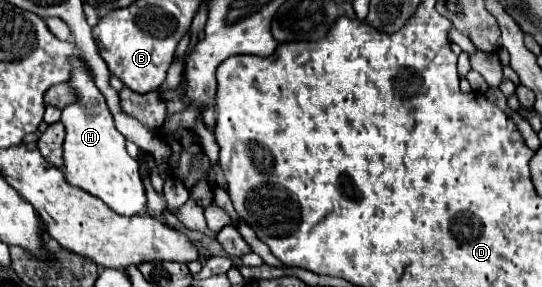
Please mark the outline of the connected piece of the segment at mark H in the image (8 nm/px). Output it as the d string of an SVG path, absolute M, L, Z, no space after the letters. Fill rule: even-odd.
M69 57L69 85L77 91L75 103L63 109L61 123L65 125L65 145L63 145L63 173L71 185L77 185L91 195L105 201L113 211L121 215L137 215L147 205L143 179L139 175L137 159L129 157L125 151L125 137L115 129L113 115L105 103L101 91L97 91L93 79L89 77L83 61L79 57Z

